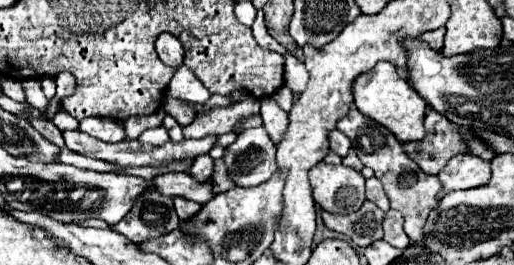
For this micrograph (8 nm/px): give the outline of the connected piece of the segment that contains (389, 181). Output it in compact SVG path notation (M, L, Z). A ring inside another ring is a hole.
M352 105L350 113L338 121L338 129L352 141L352 147L356 149L364 167L372 167L376 179L382 181L392 209L400 211L404 217L404 231L410 241L422 241L428 213L440 203L436 195L442 191L442 183L438 183L436 177L426 175L422 169L418 169L418 165L414 165L414 161L410 161L410 157L402 153L400 141L384 125L362 115L356 105Z

